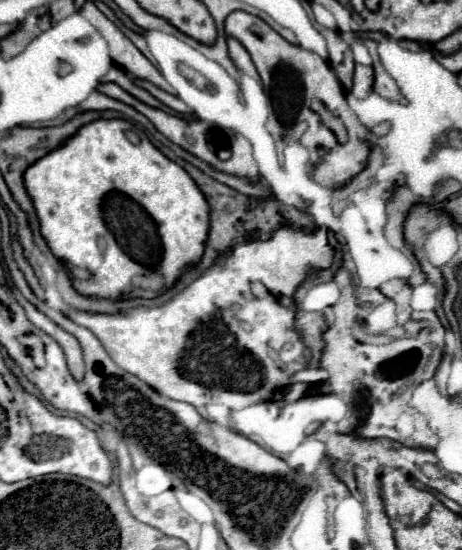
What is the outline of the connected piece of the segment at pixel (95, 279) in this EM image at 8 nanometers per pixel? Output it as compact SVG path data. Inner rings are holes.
M122 118L90 122L90 124L82 126L78 130L78 134L74 134L74 138L70 138L70 142L62 144L58 150L50 152L46 158L40 158L38 162L34 162L34 166L30 166L30 170L26 170L26 174L24 174L26 190L34 202L36 214L40 218L42 236L46 238L52 254L60 262L64 262L64 266L68 268L70 278L74 282L74 288L82 296L88 296L88 298L108 298L108 300L118 300L118 298L152 300L152 298L158 298L162 292L170 290L190 266L198 264L202 260L202 254L204 254L206 230L210 230L210 206L206 206L204 194L198 190L198 186L194 186L194 180L186 174L186 170L180 168L176 162L168 160L158 148L154 148L144 134L142 134L142 140L138 144L132 144L128 140L130 130L134 130L134 126Z

